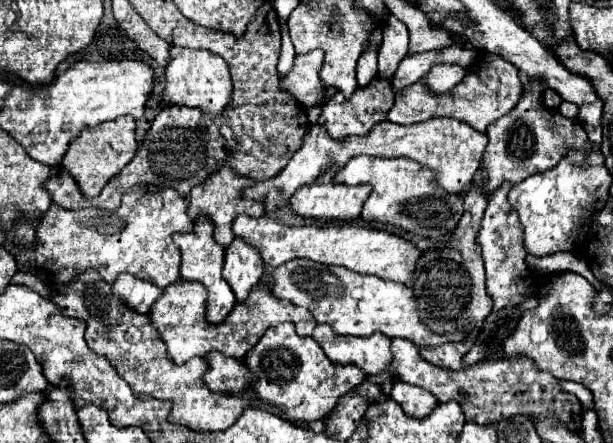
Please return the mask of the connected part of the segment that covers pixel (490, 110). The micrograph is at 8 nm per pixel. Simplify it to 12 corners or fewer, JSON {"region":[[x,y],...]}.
{"region":[[499,55],[474,61],[459,87],[403,87],[387,119],[453,117],[475,131],[521,99],[519,69]]}

